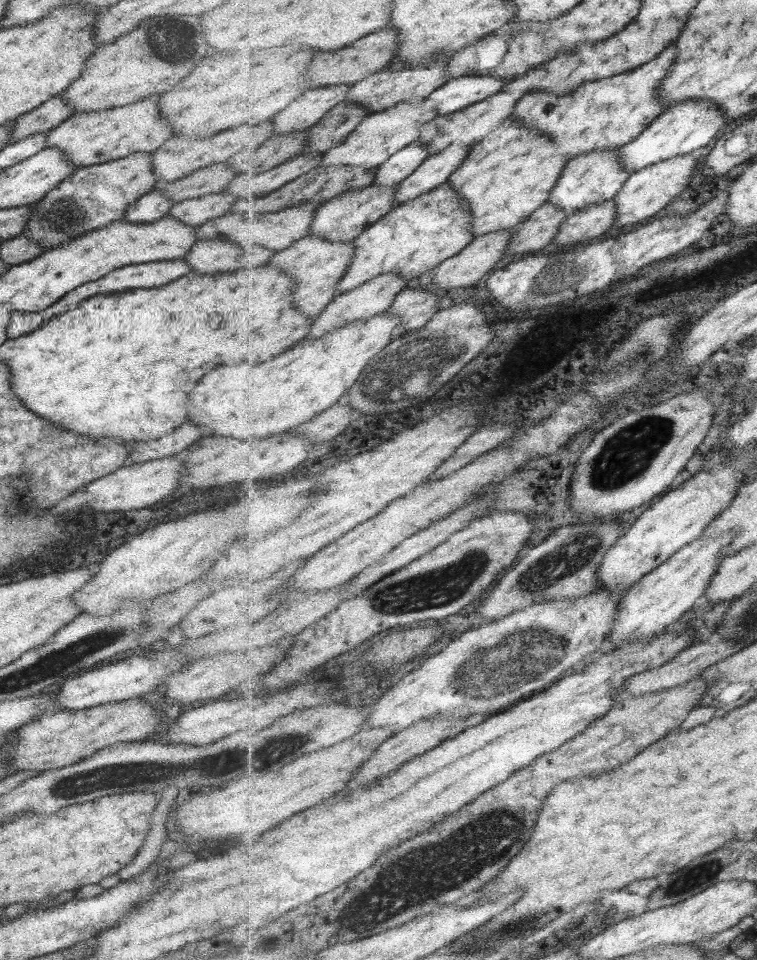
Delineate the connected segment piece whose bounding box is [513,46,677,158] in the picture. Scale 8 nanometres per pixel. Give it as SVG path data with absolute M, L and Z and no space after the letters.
M671 46L658 56L638 69L600 81L587 82L575 90L574 94L527 94L515 105L513 115L529 130L541 130L543 134L551 136L559 150L569 158L603 149L620 149L634 142L663 112L659 87L674 66L677 48Z

